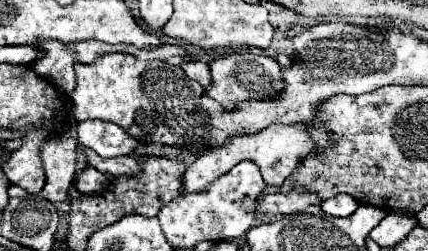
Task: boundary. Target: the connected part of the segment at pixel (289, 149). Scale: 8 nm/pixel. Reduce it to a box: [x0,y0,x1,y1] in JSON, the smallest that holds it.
[183,100,323,192]

